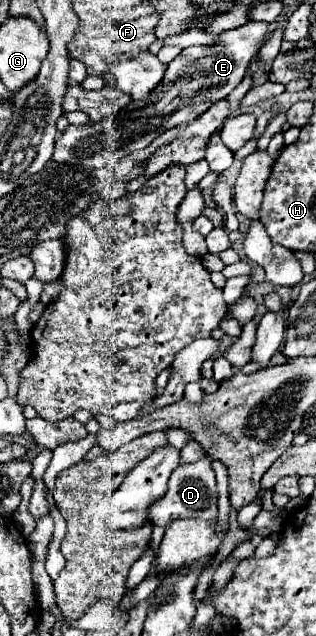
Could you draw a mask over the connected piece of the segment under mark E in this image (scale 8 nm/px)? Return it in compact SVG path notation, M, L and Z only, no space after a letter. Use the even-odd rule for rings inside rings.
M250 21L238 29L224 31L212 45L194 45L184 49L174 61L168 63L166 75L194 75L192 79L174 81L172 85L160 83L150 97L142 101L132 101L128 109L118 113L114 119L104 119L94 125L68 125L68 129L56 139L54 161L58 163L78 163L84 167L112 167L122 157L148 147L158 135L170 127L188 123L208 111L216 101L230 95L230 91L244 79L250 59L258 53L258 43L266 35L268 23Z

